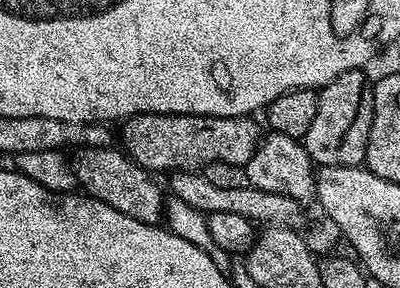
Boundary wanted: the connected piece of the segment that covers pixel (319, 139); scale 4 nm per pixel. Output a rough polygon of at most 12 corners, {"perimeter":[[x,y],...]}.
{"perimeter":[[362,70],[318,92],[304,137],[315,165],[365,161],[374,89]]}

